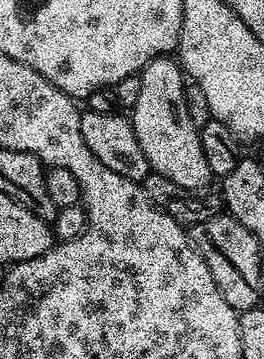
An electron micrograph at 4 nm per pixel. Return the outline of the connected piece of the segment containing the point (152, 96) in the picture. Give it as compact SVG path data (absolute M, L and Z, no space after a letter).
M165 55L156 57L149 61L138 76L142 87L138 90L138 103L130 111L130 120L134 127L134 135L138 135L138 143L142 146L142 153L148 160L148 168L151 172L170 179L170 183L178 183L178 187L186 187L197 191L203 190L207 181L213 180L210 166L206 164L206 155L202 155L202 143L200 142L200 131L194 127L194 119L186 111L186 74L180 68L179 60Z

